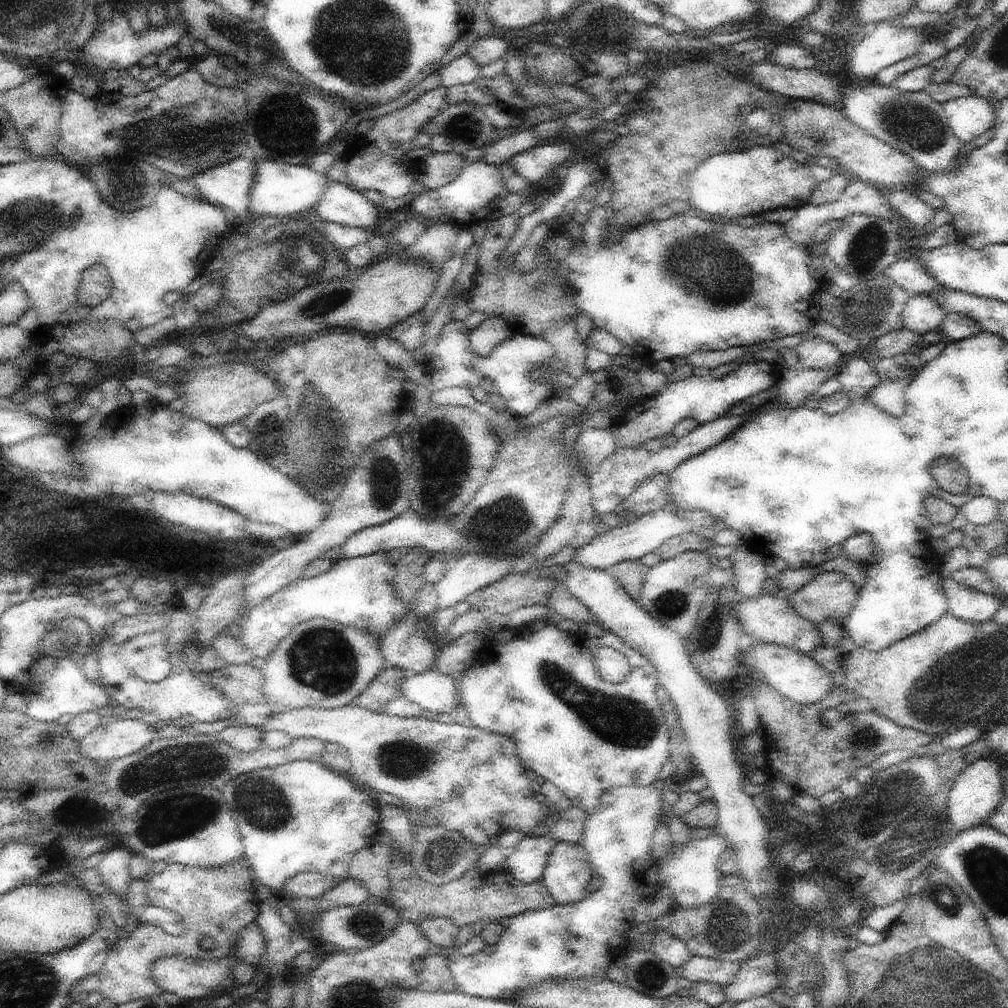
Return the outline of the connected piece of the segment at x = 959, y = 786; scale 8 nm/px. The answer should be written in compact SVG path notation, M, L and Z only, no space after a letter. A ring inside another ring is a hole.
M988 757L979 758L962 769L947 794L947 814L956 833L988 824L988 819L1003 801L1006 792L1005 782L1001 777L1000 766Z

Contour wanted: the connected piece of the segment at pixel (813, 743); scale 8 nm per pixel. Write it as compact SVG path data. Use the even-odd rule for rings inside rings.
M758 679L755 705L765 739L764 765L770 778L815 799L840 788L846 778L855 778L862 767L887 752L898 749L914 752L918 746L928 746L934 740L928 733L900 726L881 715L867 698L845 684L834 687L818 704L805 705L791 701L766 680ZM848 714L854 714L852 722L846 721Z

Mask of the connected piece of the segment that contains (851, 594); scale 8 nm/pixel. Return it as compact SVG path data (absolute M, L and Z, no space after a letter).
M821 571L808 584L798 589L798 592L789 598L789 603L802 618L816 626L828 619L843 623L854 610L859 592L860 590L845 573Z

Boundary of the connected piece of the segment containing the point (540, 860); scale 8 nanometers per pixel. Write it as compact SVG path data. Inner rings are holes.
M526 835L507 858L506 868L524 885L541 881L548 866L550 853L559 842L550 835Z

